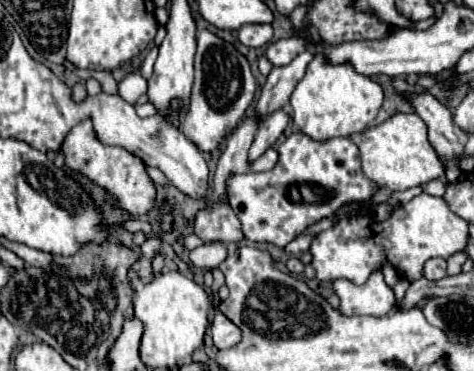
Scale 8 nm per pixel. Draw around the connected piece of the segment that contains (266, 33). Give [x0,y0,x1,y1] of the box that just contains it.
[238,25,272,47]

